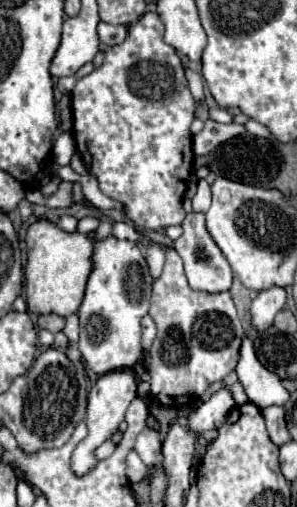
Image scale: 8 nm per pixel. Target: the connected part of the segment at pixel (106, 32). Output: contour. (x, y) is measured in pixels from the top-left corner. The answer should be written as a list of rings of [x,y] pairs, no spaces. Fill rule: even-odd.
[[[99,23],[99,40],[103,45],[117,45],[125,39],[127,27],[125,25],[109,25],[109,23]]]

